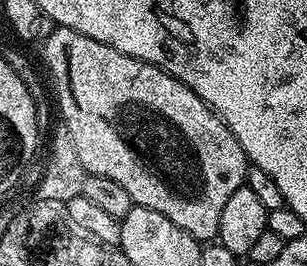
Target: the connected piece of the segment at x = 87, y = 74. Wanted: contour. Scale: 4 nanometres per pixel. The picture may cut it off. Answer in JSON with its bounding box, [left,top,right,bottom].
[42,26,249,241]

